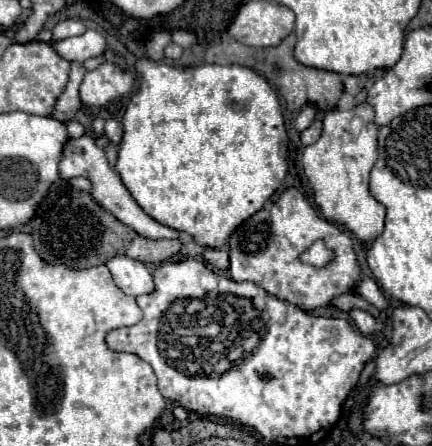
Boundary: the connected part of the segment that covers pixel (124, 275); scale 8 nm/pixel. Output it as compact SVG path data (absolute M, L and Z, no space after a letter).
M112 257L106 267L110 269L114 283L126 295L138 297L154 291L154 277L144 263L130 257Z

